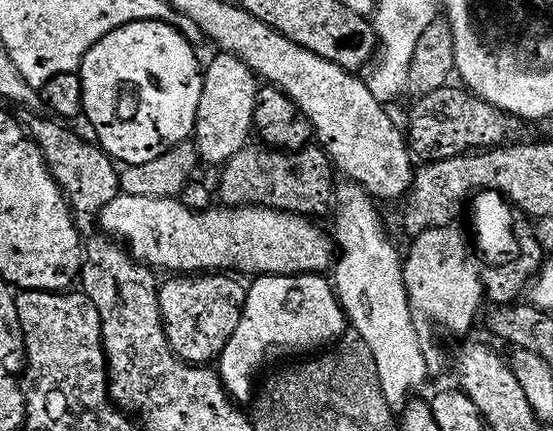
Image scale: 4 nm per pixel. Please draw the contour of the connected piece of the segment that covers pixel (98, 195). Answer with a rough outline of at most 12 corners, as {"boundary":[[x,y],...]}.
{"boundary":[[28,110],[18,119],[64,191],[77,230],[121,195],[99,143]]}

